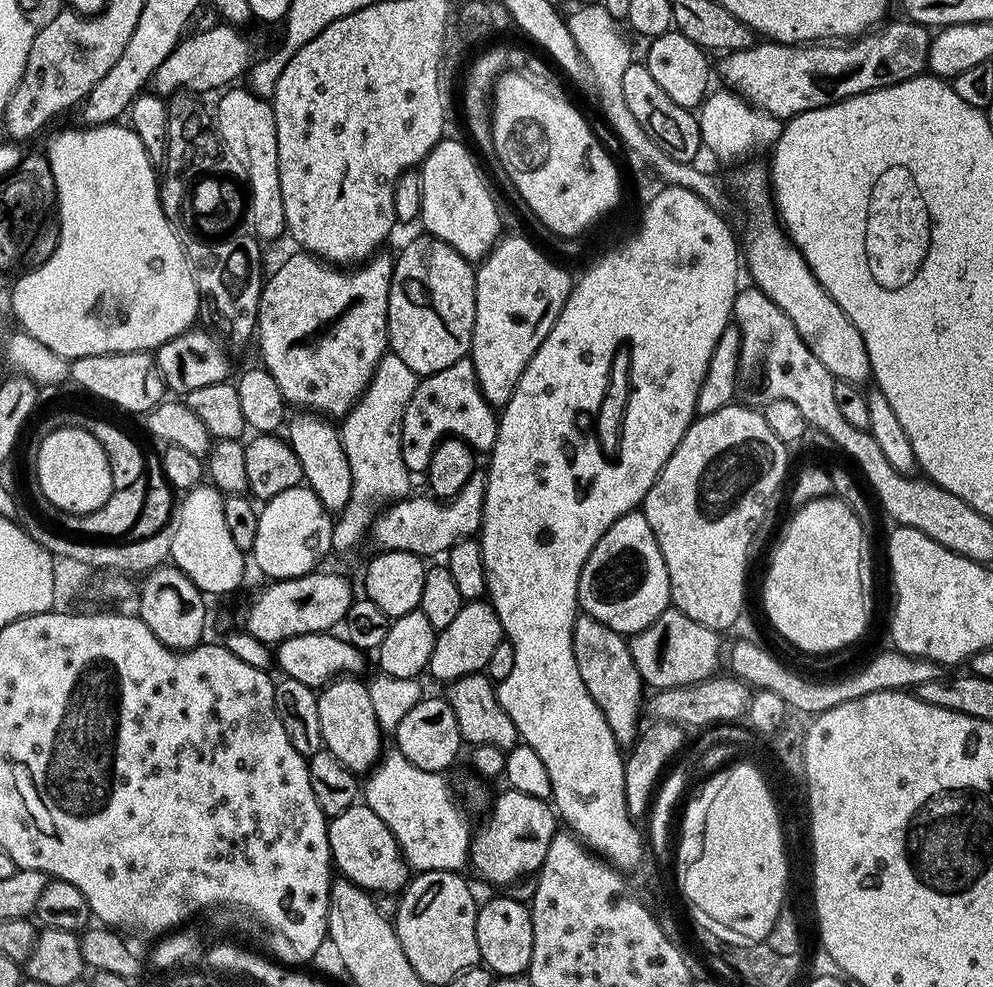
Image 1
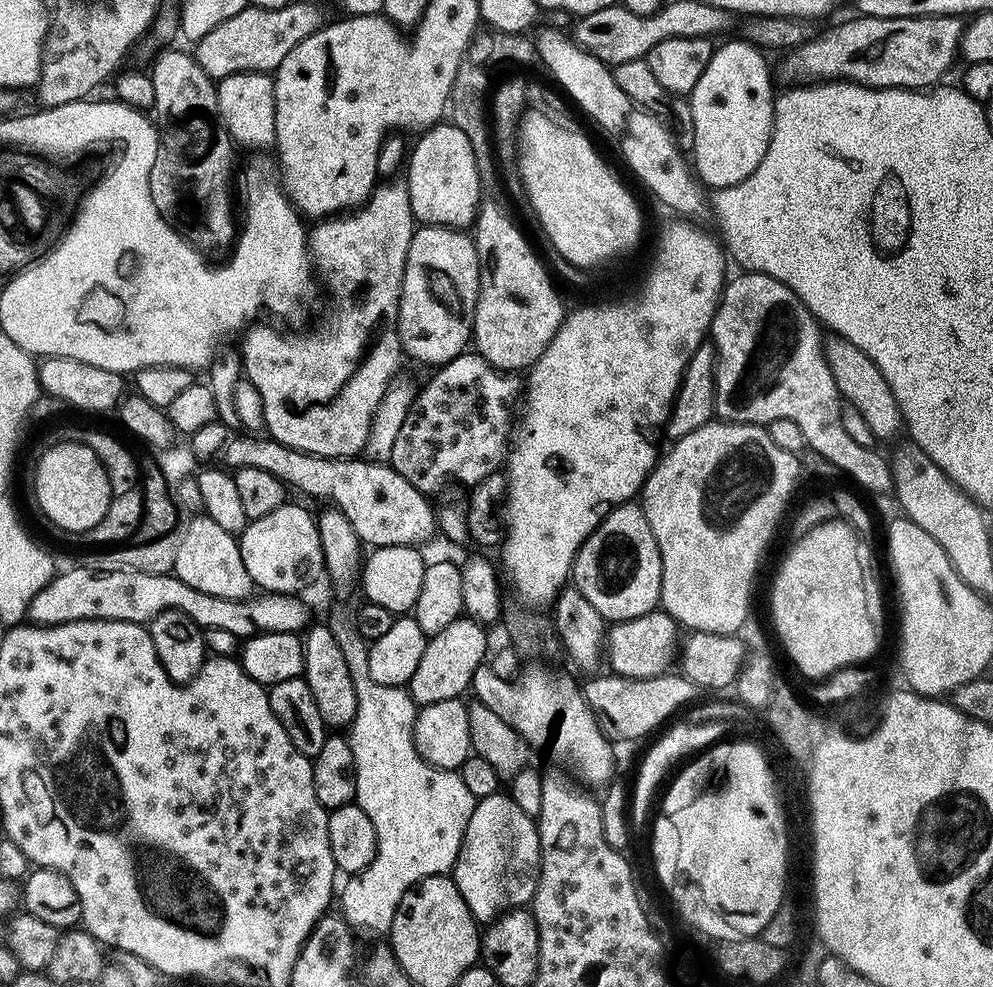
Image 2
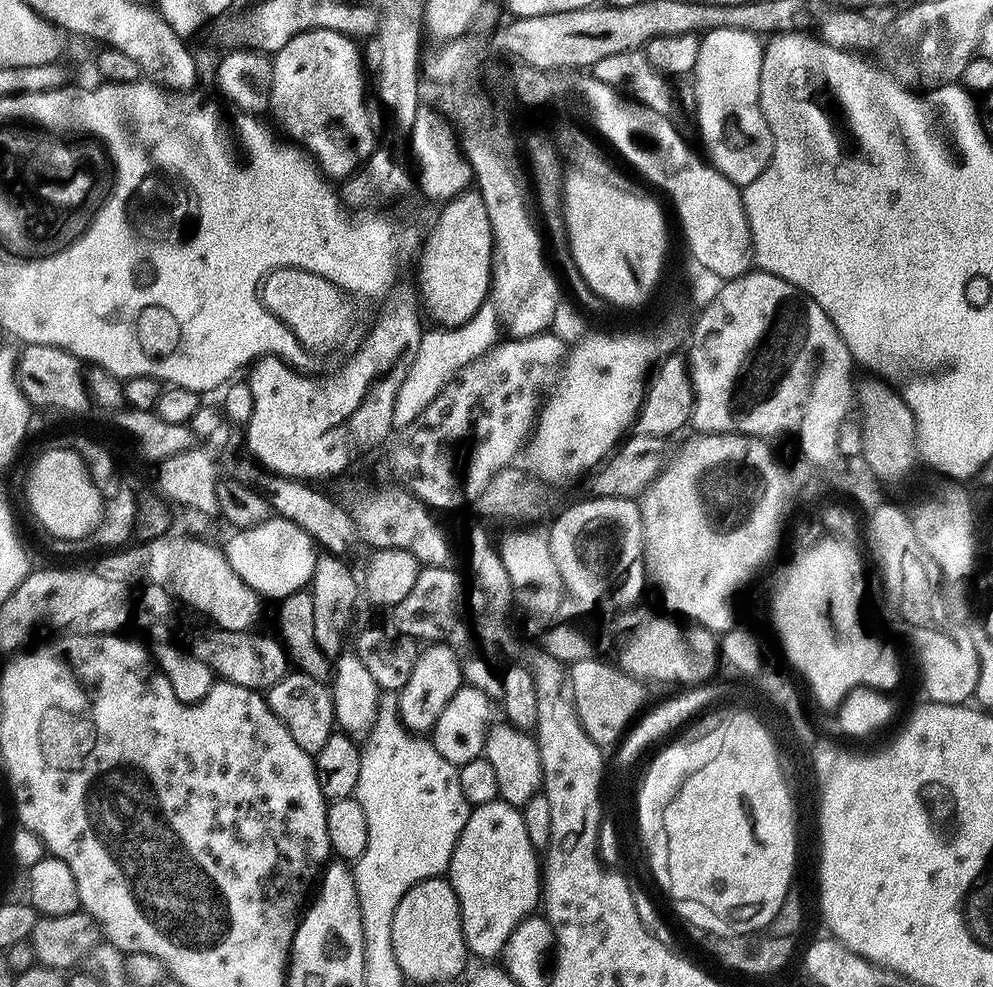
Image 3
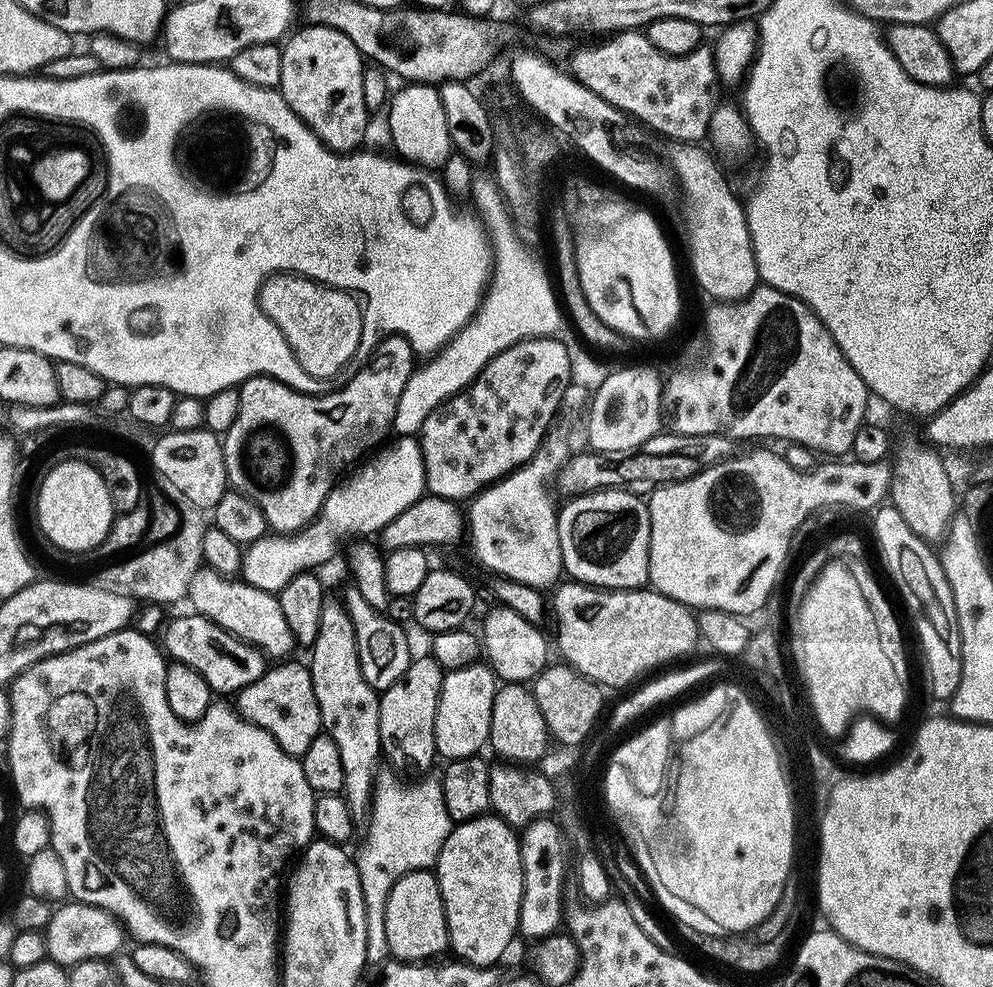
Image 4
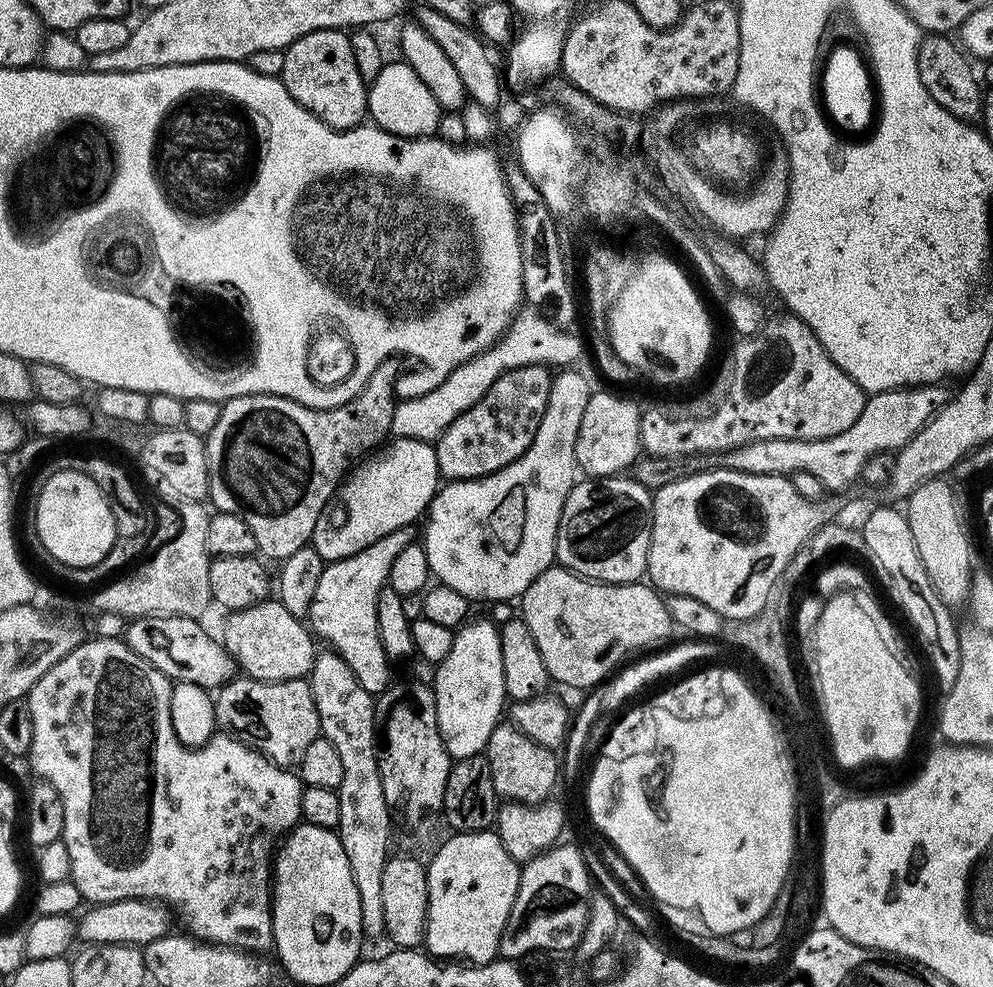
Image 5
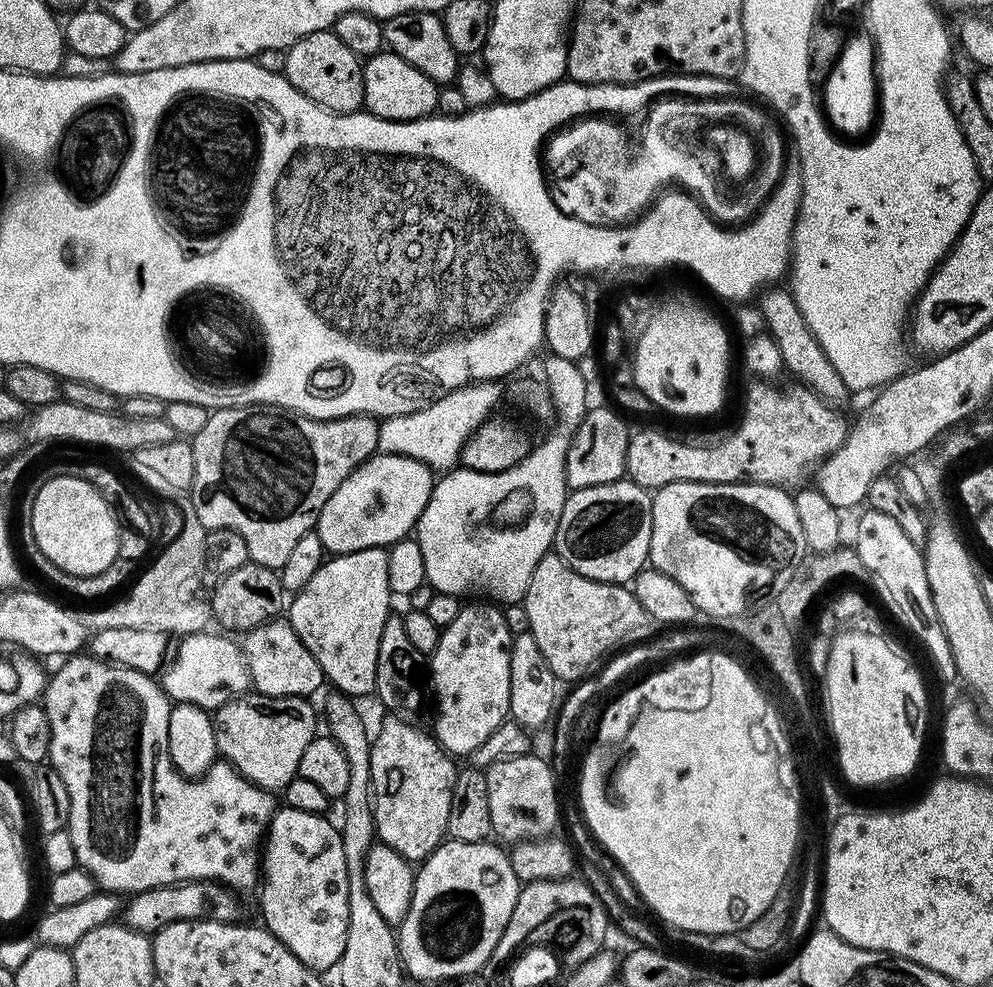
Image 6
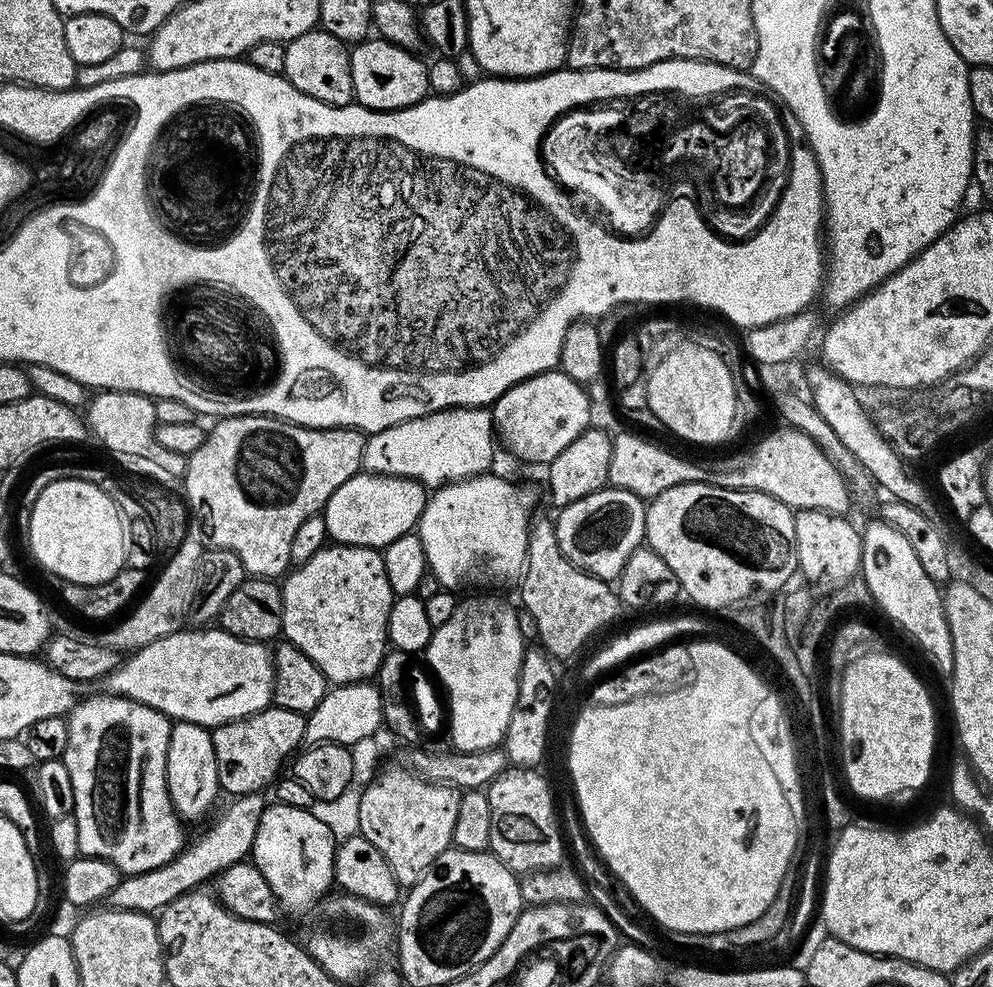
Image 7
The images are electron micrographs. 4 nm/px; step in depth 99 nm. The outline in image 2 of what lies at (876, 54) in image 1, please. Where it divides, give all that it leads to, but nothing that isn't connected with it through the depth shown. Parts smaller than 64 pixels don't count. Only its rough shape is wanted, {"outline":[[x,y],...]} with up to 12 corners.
{"outline":[[857,15],[787,53],[788,82],[928,90],[955,16]]}

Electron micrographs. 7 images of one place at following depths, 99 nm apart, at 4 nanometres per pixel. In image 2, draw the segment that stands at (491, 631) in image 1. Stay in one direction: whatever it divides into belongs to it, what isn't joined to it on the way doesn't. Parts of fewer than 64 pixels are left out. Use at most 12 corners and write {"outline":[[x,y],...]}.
{"outline":[[461,618],[429,639],[410,691],[417,706],[471,689],[490,652]]}

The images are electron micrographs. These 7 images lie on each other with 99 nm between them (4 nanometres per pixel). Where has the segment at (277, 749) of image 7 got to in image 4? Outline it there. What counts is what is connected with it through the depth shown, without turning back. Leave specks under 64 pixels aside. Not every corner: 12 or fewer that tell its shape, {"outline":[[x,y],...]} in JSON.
{"outline":[[276,662],[235,693],[286,754],[322,734],[307,663]]}

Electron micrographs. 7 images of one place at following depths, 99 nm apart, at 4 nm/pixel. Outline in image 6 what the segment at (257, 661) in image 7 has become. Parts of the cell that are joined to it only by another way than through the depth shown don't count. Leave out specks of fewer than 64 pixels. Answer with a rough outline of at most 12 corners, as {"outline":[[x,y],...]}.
{"outline":[[183,637],[158,683],[215,710],[249,691],[241,645]]}

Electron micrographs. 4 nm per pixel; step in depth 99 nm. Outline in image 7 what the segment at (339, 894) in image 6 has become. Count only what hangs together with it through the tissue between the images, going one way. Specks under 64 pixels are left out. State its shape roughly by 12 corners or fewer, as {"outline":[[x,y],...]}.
{"outline":[[265,805],[250,860],[283,915],[333,887],[337,840],[307,808]]}

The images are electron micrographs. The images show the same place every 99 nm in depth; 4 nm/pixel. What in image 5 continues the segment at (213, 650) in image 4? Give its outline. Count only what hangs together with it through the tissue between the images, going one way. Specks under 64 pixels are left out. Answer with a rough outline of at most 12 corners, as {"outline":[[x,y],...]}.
{"outline":[[138,616],[128,649],[173,682],[219,690],[236,660],[194,616]]}

